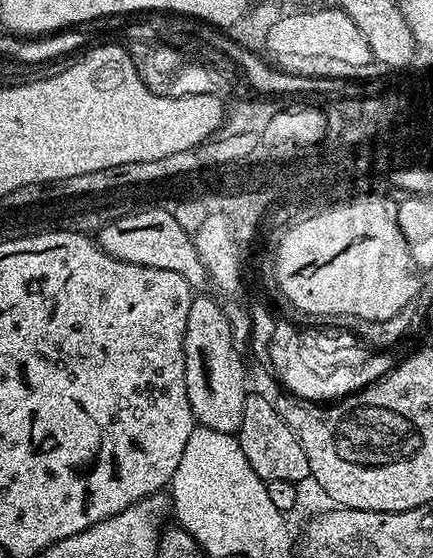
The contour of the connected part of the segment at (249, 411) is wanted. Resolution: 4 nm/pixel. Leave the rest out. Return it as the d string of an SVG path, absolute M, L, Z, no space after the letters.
M253 392L246 393L243 420L235 436L243 448L243 456L247 456L247 464L251 464L251 468L255 468L255 472L265 483L271 480L287 480L301 484L304 483L304 478L310 477L307 452L303 452L303 444L295 436L295 432L291 432L287 420L283 420L283 416L279 416L276 405L270 399L268 402L263 395L253 394Z

